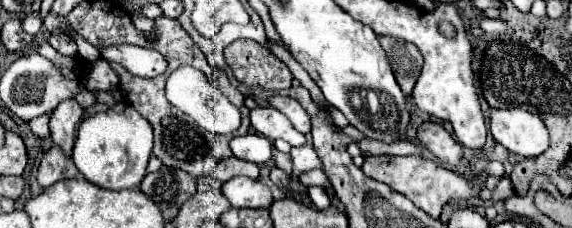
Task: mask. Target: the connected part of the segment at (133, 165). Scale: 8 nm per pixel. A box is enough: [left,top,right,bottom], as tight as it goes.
[72,102,152,188]

